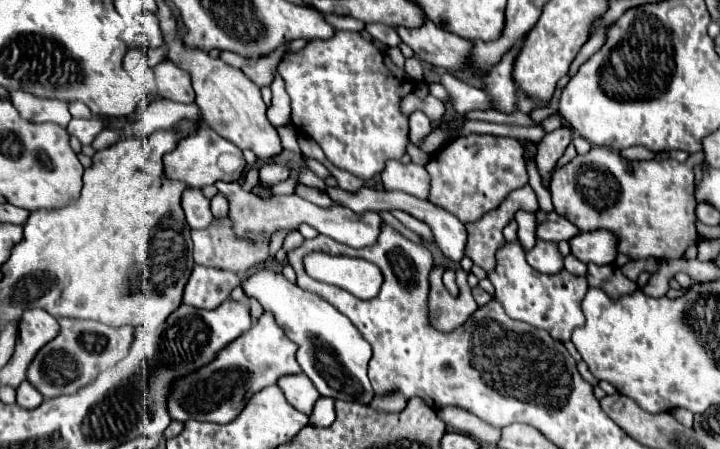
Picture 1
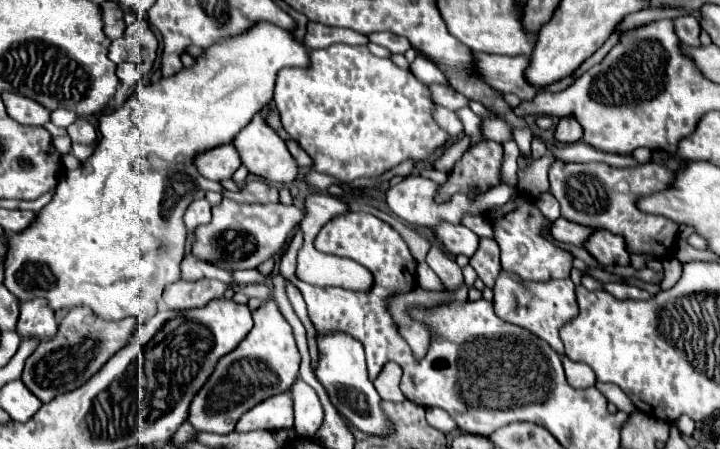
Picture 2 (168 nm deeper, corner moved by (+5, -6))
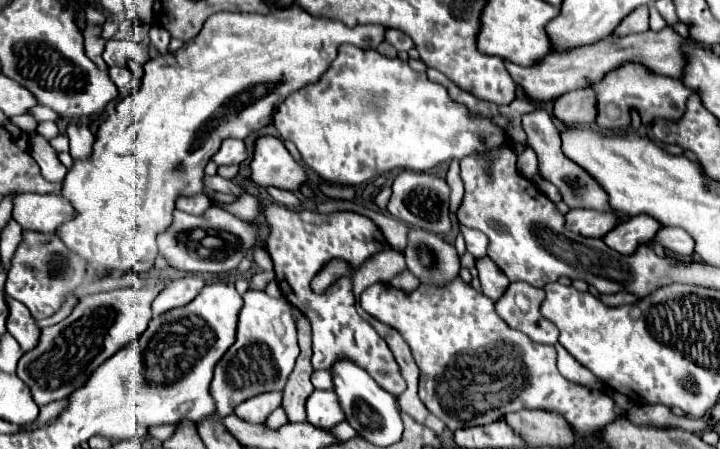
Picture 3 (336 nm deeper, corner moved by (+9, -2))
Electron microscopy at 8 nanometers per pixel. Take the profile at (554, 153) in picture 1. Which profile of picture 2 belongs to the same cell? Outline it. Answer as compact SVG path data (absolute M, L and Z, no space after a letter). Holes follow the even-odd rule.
M568 115L568 117L562 117L556 125L556 133L554 133L556 141L560 143L576 143L582 139L582 127L580 123L576 121L576 117Z

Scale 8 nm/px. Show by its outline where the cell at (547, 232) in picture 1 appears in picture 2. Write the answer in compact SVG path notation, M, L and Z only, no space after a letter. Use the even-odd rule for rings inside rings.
M560 217L552 223L552 237L560 243L570 243L570 245L582 247L592 233L594 233L594 227L578 225L578 223L568 221L564 217Z

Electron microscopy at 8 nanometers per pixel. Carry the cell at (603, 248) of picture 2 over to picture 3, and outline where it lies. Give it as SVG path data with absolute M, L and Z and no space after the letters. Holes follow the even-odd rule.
M638 215L622 225L616 225L610 233L606 233L602 241L606 241L606 245L614 251L630 255L638 249L638 245L648 243L658 229L660 223L656 219L652 219L650 215Z

